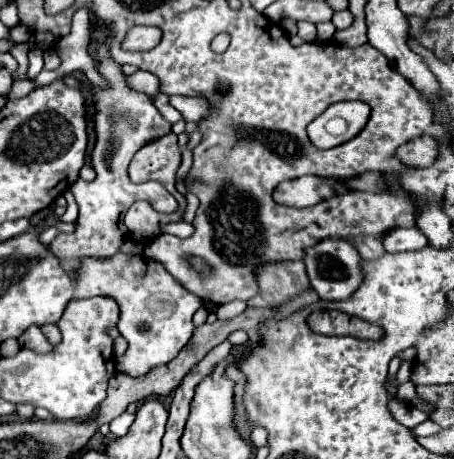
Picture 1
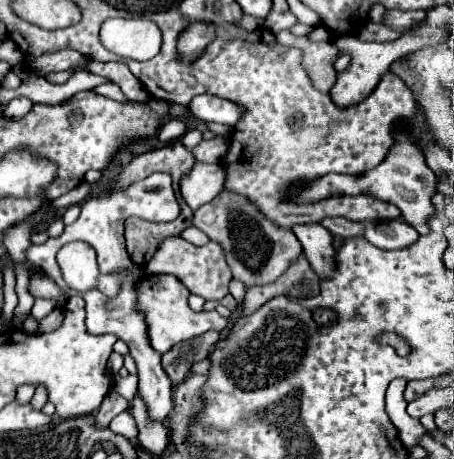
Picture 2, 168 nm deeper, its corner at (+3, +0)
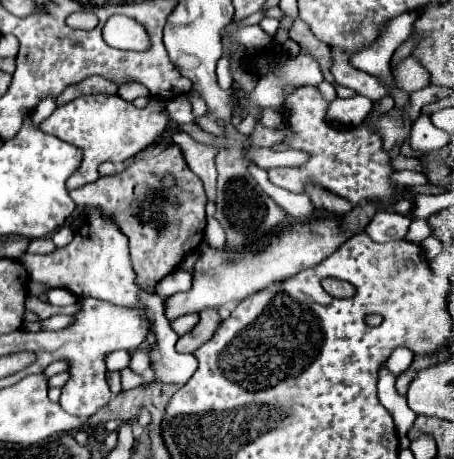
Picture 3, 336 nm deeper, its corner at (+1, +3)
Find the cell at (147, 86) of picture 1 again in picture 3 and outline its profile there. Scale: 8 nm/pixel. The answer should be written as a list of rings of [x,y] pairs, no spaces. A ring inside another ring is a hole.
[[[50,96],[44,98],[44,100],[42,100],[40,104],[38,104],[38,106],[36,107],[36,109],[32,114],[32,121],[34,125],[37,128],[39,128],[40,124],[46,118],[48,118],[55,109],[56,109],[56,99]]]

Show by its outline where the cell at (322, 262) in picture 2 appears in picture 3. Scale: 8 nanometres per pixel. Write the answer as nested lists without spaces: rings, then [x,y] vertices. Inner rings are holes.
[[[256,164],[250,166],[250,174],[254,176],[254,180],[260,184],[260,188],[264,192],[268,192],[274,202],[286,212],[290,214],[294,220],[302,220],[302,218],[310,218],[312,212],[314,212],[314,206],[310,204],[310,198],[306,194],[294,194],[294,192],[288,192],[284,188],[278,188],[274,186],[270,180],[268,180],[268,172],[258,168]]]

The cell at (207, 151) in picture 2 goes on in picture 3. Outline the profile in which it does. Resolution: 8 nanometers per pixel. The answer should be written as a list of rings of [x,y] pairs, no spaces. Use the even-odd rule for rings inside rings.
[[[178,130],[174,132],[172,140],[180,146],[190,170],[200,176],[200,180],[204,182],[204,190],[206,190],[206,196],[210,202],[216,202],[216,164],[214,164],[214,158],[216,158],[216,148],[212,146],[204,146],[196,140],[192,140],[186,132]]]

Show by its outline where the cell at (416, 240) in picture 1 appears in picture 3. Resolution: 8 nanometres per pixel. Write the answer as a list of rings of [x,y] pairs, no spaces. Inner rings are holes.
[[[376,212],[370,224],[364,228],[364,232],[374,240],[374,242],[392,242],[392,240],[402,240],[408,232],[410,218],[396,214],[396,212]]]

